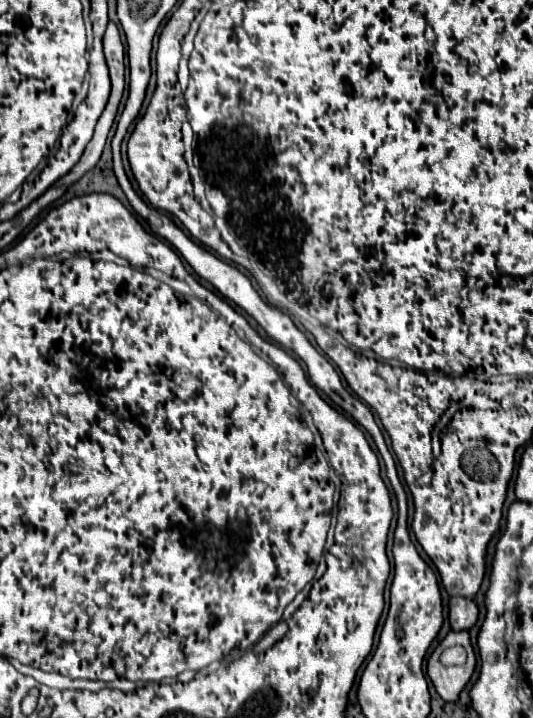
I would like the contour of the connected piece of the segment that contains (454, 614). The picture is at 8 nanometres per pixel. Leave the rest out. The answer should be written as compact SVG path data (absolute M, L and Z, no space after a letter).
M452 596L448 602L448 620L452 630L468 630L478 620L478 606L472 598Z

